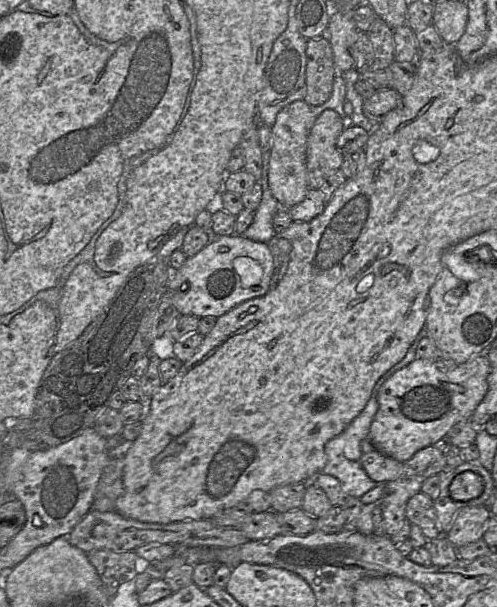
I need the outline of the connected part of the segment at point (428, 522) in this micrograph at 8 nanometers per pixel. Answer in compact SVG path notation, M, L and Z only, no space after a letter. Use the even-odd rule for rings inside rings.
M422 492L415 494L407 502L406 519L411 524L420 527L428 540L442 535L438 530L434 500Z

